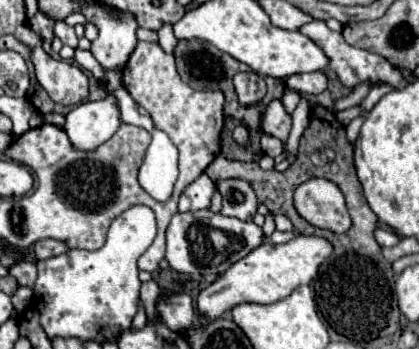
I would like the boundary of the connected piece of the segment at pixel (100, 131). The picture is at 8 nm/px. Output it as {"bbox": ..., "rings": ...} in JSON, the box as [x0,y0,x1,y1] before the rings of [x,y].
{"bbox":[64,94,120,152],"rings":[[[108,94],[104,100],[82,102],[68,112],[64,130],[76,150],[90,152],[110,140],[118,126],[120,112],[116,108],[116,100]]]}

